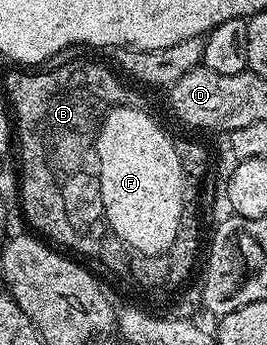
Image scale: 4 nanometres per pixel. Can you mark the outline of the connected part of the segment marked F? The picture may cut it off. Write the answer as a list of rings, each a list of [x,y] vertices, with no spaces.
[[[115,111],[115,115],[107,119],[107,127],[103,127],[103,139],[99,139],[99,151],[103,155],[103,199],[107,199],[115,231],[119,231],[127,243],[143,247],[143,251],[163,251],[163,247],[171,243],[171,235],[175,235],[175,222],[179,220],[178,214],[185,206],[185,176],[181,161],[175,155],[176,144],[169,135],[155,132],[157,122],[154,114],[143,119],[143,115],[135,115],[135,111]]]

